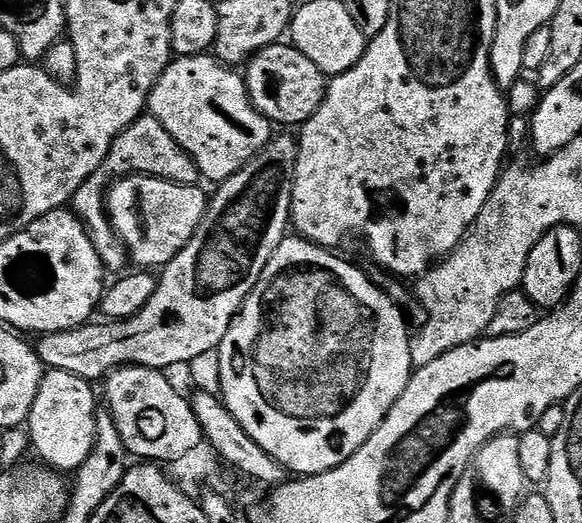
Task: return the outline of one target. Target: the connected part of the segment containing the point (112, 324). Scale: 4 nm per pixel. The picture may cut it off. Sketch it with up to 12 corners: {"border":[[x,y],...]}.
{"border":[[295,136],[215,186],[138,315],[43,334],[103,382],[219,350],[289,232]]}

